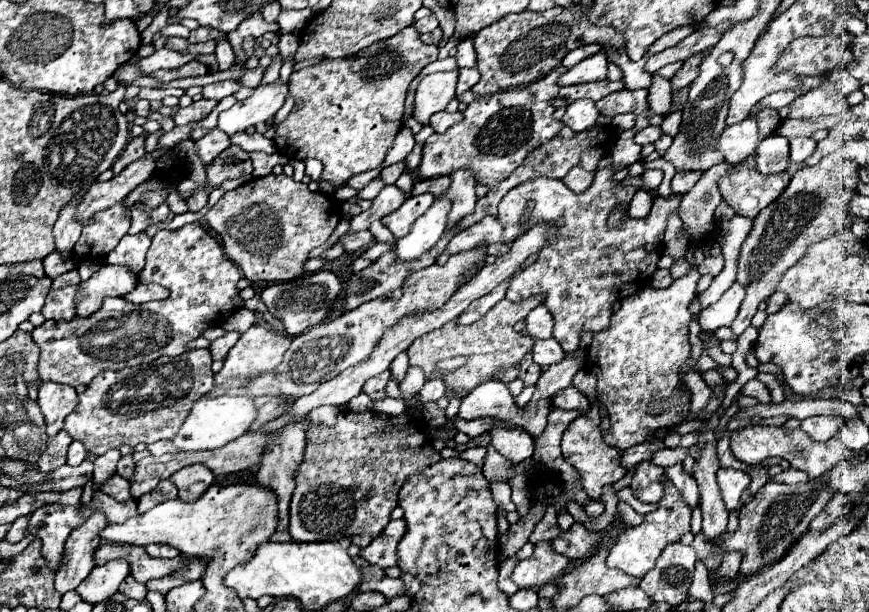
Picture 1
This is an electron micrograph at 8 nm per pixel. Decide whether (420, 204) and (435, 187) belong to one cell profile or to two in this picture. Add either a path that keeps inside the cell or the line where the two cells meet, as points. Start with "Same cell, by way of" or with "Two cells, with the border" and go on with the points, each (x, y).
Two cells, with the border (411, 195), (419, 196), (419, 194), (431, 193), (434, 197), (436, 197)

